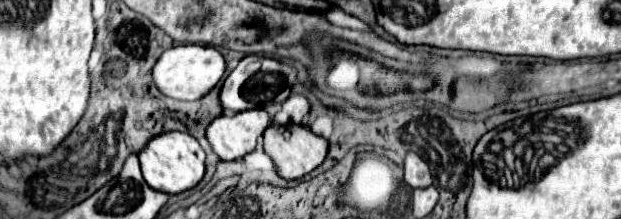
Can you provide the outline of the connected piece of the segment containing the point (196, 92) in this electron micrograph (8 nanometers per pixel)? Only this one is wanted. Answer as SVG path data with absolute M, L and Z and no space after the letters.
M174 45L166 49L152 67L152 81L162 95L178 101L196 101L204 97L224 75L224 57L210 45Z

